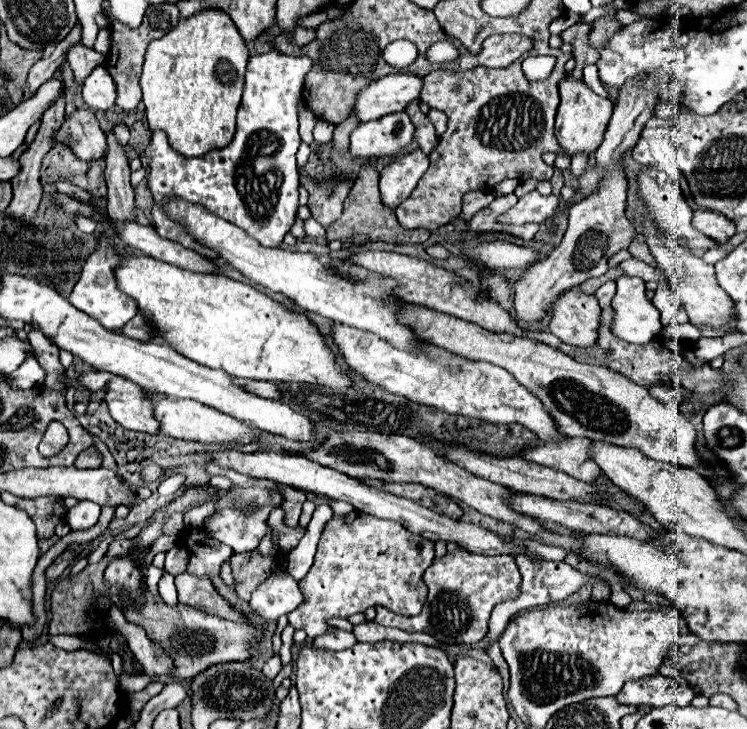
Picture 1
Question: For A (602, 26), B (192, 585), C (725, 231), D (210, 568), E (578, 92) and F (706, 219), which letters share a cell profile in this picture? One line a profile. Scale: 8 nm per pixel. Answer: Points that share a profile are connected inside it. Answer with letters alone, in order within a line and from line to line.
A
B
C F
D
E

